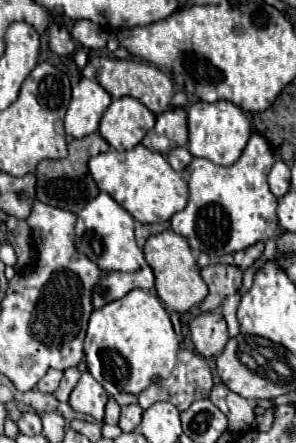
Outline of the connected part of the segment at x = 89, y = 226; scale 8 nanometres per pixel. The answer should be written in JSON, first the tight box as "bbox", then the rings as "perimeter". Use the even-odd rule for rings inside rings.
{"bbox":[76,192,146,272],"perimeter":[[[100,192],[82,212],[78,212],[76,222],[76,246],[88,256],[100,270],[118,270],[118,272],[136,272],[146,264],[143,250],[134,240],[134,218],[106,192]]]}

